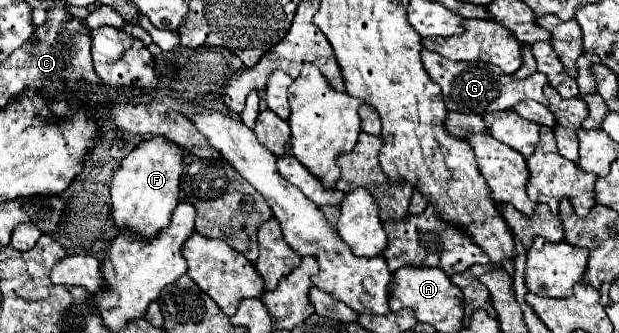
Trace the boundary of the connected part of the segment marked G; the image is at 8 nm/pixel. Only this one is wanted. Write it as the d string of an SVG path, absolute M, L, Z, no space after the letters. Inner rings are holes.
M422 49L422 63L424 63L424 69L430 75L430 79L442 87L442 97L444 97L448 111L484 115L490 111L510 109L512 105L516 105L516 101L524 101L524 99L534 99L542 105L546 105L546 101L548 101L542 93L542 87L548 83L548 79L544 77L544 73L538 73L538 71L528 75L526 79L514 79L512 75L500 73L500 69L496 69L490 63L448 61L440 55L434 55L428 49Z

